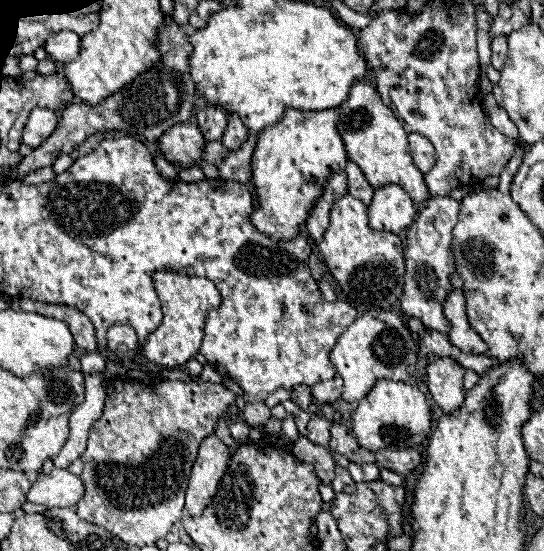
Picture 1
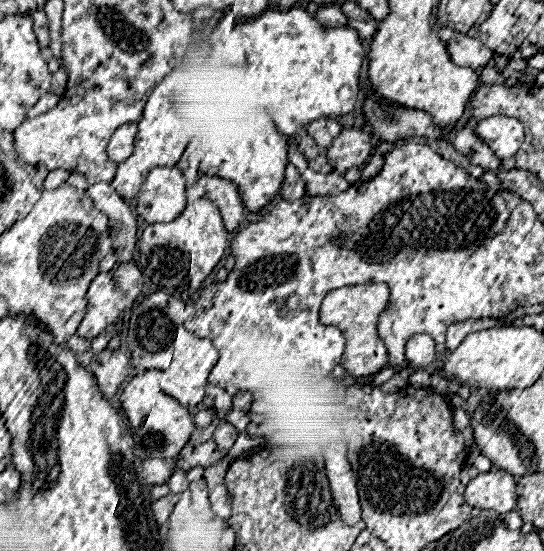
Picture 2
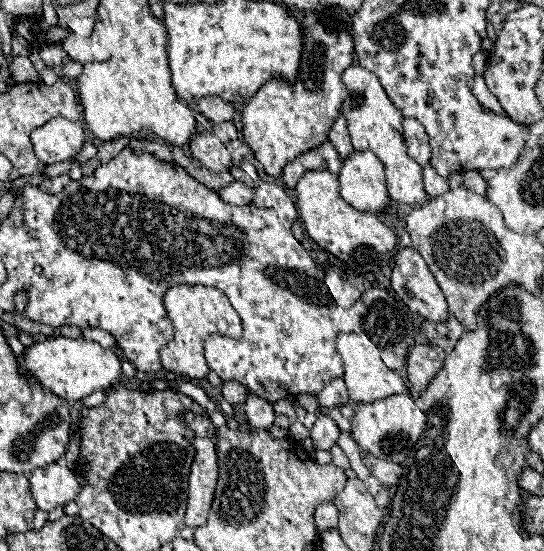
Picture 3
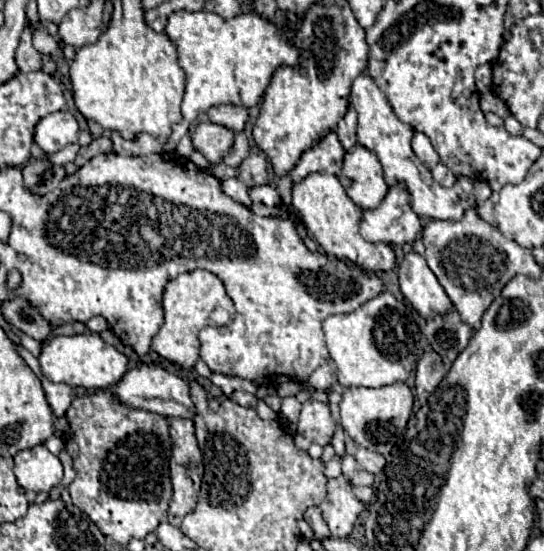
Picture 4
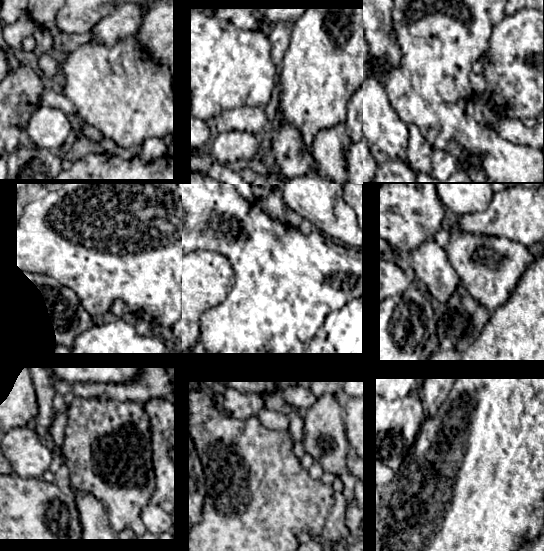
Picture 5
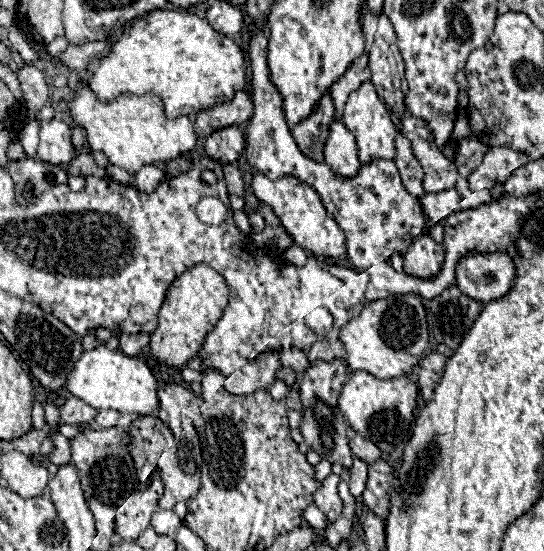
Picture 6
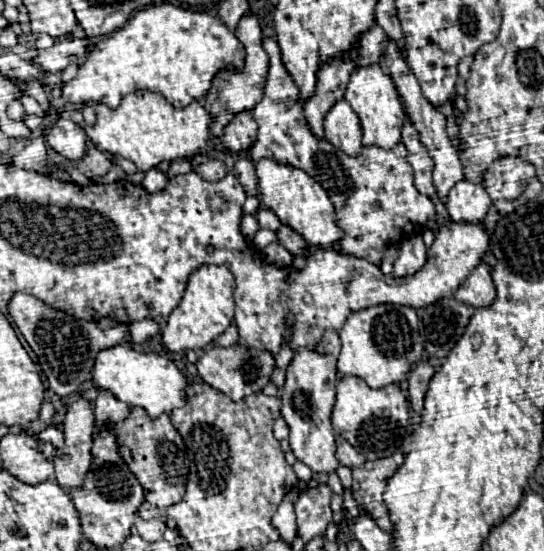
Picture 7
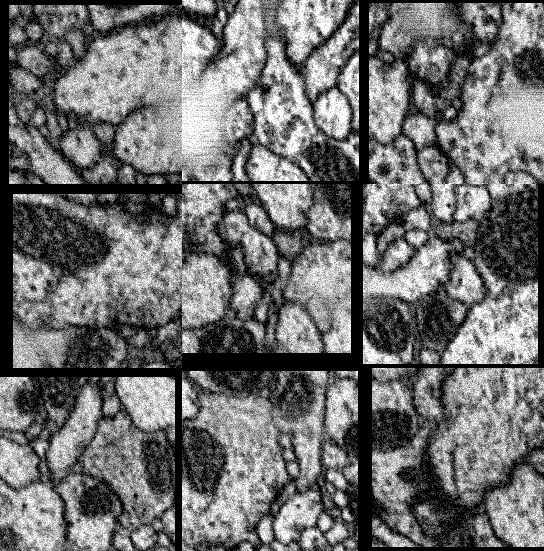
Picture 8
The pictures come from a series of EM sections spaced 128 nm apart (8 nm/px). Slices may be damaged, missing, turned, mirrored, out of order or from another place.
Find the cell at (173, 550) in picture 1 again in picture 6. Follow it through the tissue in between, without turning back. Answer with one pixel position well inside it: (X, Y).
(166, 522)

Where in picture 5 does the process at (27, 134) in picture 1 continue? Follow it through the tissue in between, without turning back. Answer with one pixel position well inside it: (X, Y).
(48, 127)

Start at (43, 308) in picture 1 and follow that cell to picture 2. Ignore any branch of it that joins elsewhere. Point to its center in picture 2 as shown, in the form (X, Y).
(455, 335)

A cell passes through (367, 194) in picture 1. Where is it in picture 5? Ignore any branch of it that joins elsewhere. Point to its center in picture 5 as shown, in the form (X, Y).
(355, 111)

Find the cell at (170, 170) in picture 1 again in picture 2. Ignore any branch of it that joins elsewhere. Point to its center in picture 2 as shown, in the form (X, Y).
(374, 165)

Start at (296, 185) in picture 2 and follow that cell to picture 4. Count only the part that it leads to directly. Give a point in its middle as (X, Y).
(264, 194)

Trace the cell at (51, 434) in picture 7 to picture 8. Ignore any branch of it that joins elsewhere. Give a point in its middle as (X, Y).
(18, 465)

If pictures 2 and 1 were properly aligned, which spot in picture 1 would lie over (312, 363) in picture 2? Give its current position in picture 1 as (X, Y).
(229, 353)

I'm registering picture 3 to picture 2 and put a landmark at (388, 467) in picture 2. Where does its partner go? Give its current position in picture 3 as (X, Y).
(163, 468)

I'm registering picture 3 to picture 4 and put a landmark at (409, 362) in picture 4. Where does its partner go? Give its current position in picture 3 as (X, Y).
(399, 351)

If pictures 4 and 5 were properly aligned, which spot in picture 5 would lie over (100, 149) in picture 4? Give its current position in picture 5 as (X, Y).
(91, 143)

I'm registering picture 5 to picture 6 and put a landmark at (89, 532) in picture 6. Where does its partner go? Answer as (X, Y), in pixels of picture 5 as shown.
(91, 512)

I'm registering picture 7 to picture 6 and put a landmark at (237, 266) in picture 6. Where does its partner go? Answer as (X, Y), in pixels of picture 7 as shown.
(246, 258)

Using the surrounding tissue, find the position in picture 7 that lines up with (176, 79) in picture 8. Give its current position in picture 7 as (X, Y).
(168, 75)

